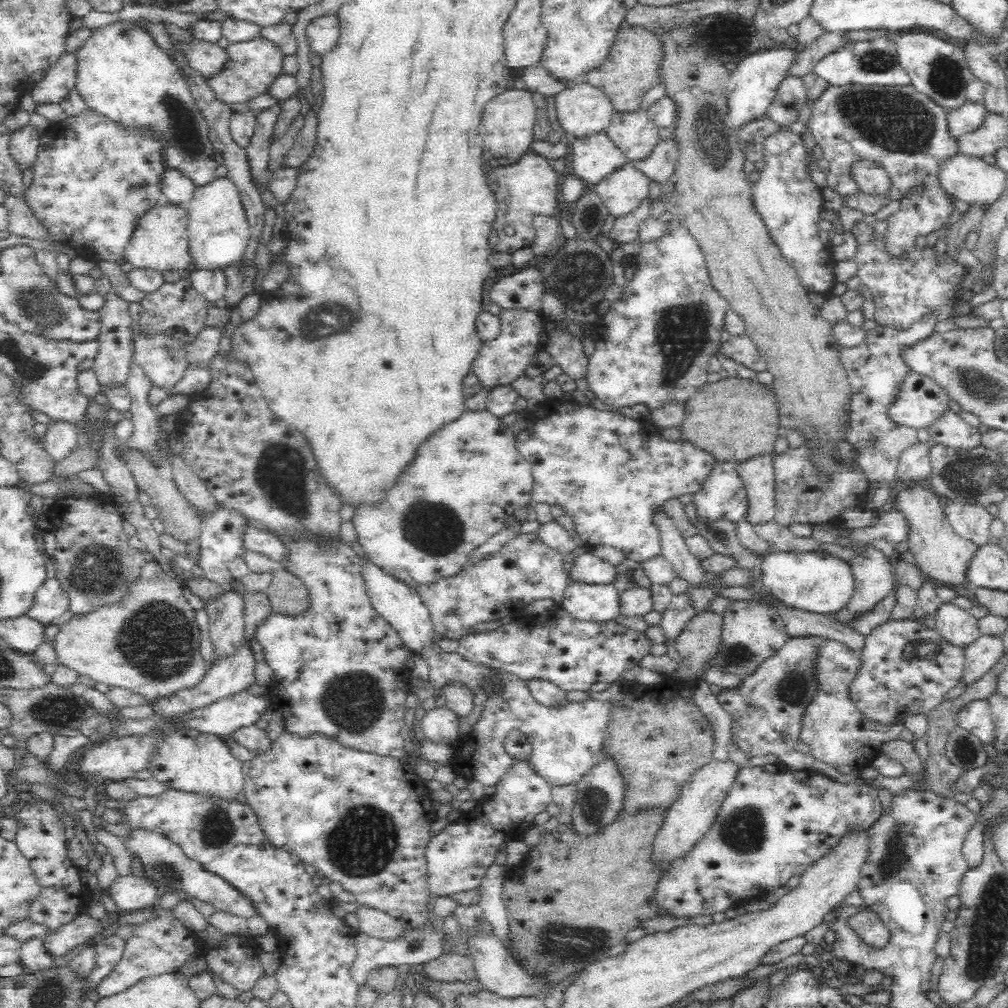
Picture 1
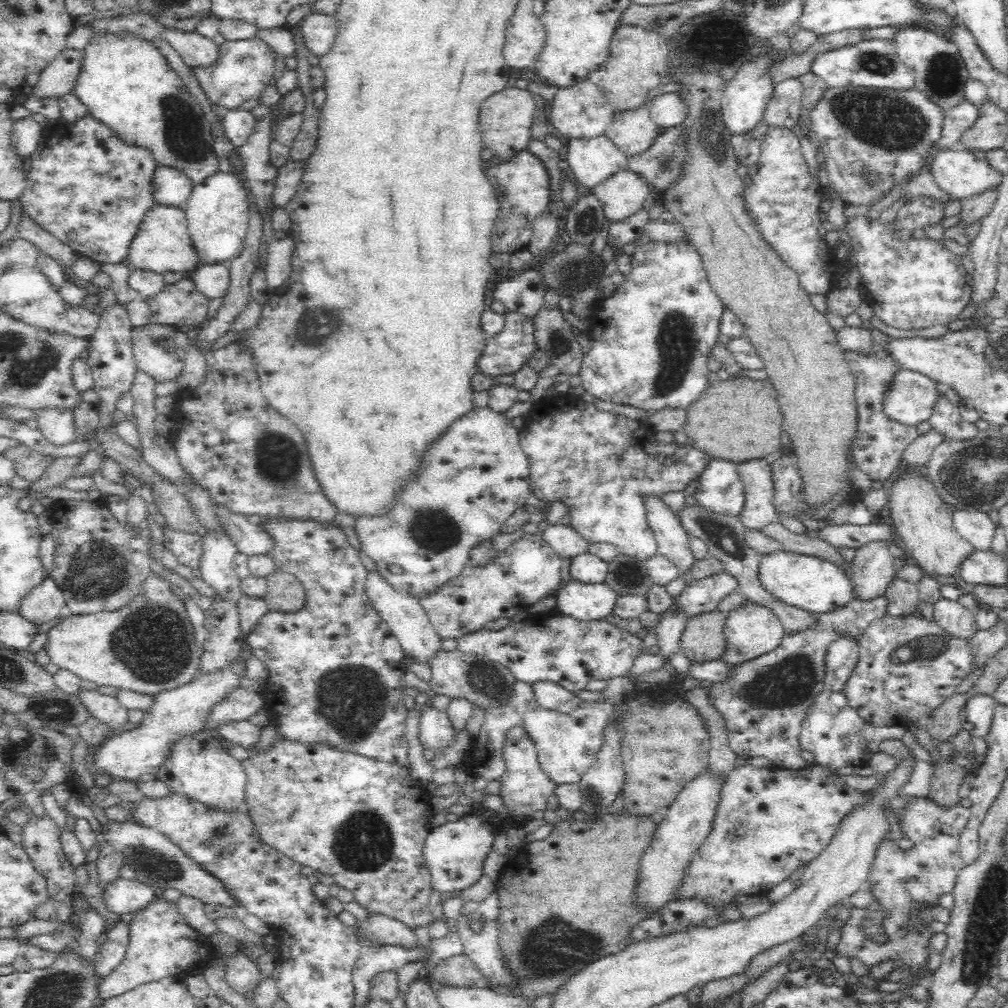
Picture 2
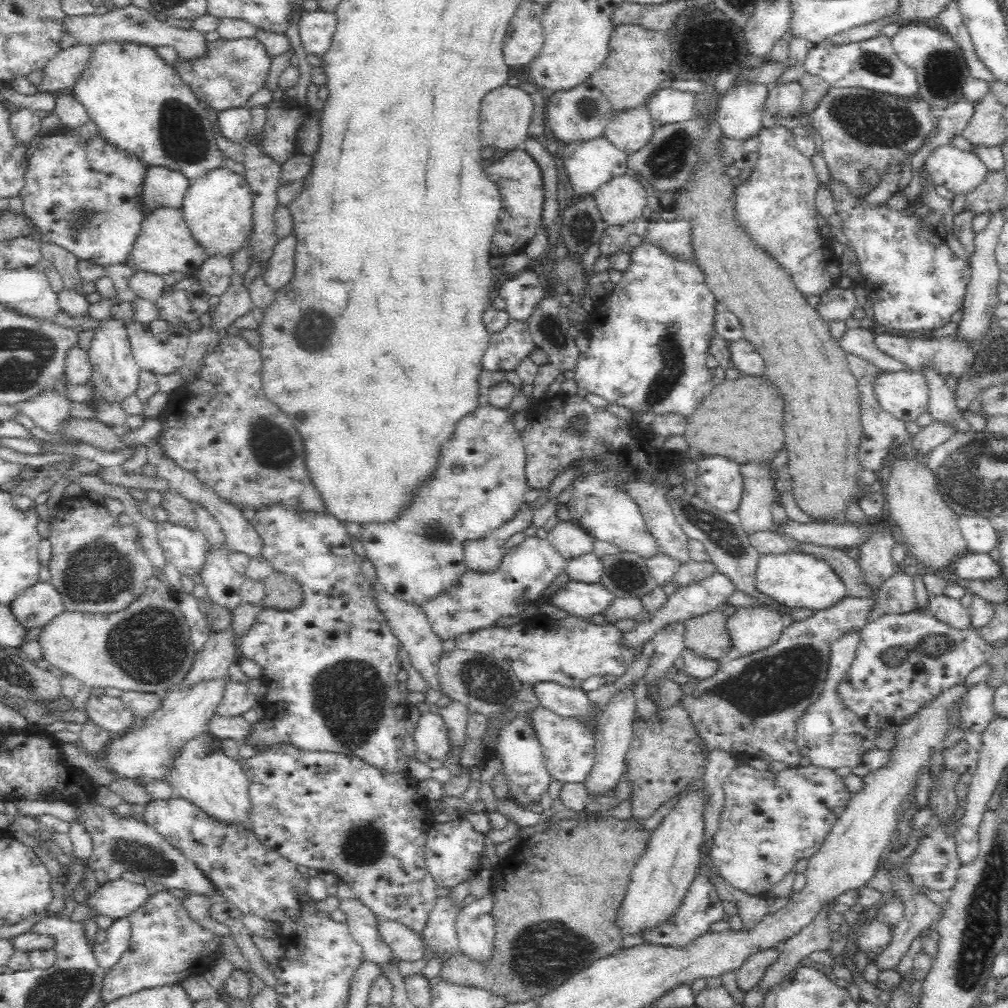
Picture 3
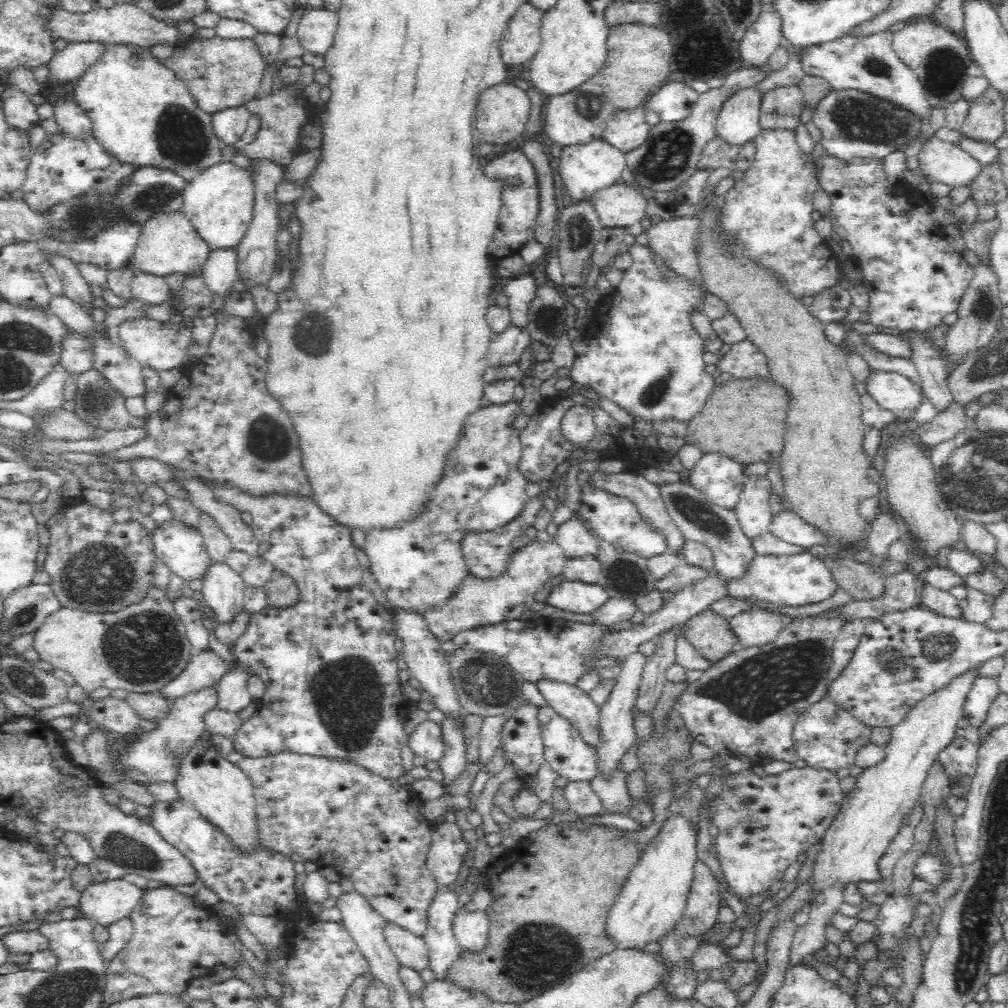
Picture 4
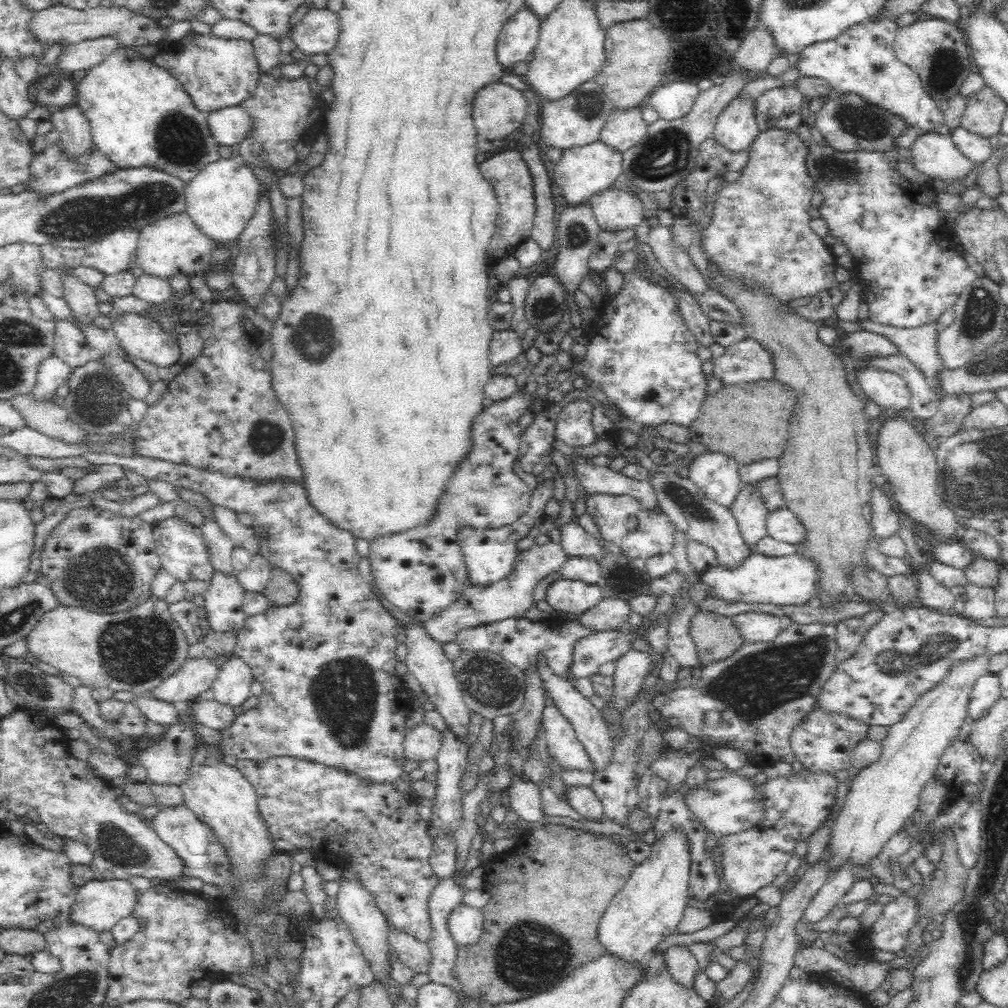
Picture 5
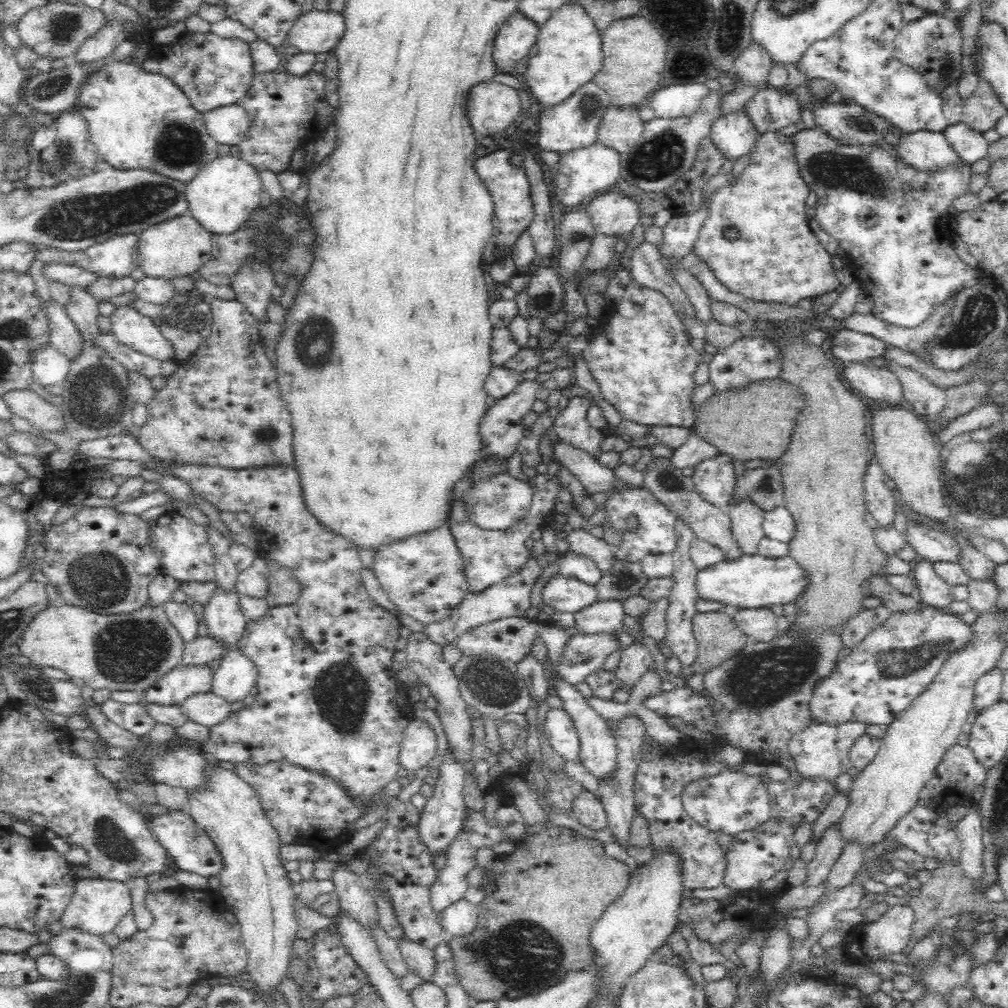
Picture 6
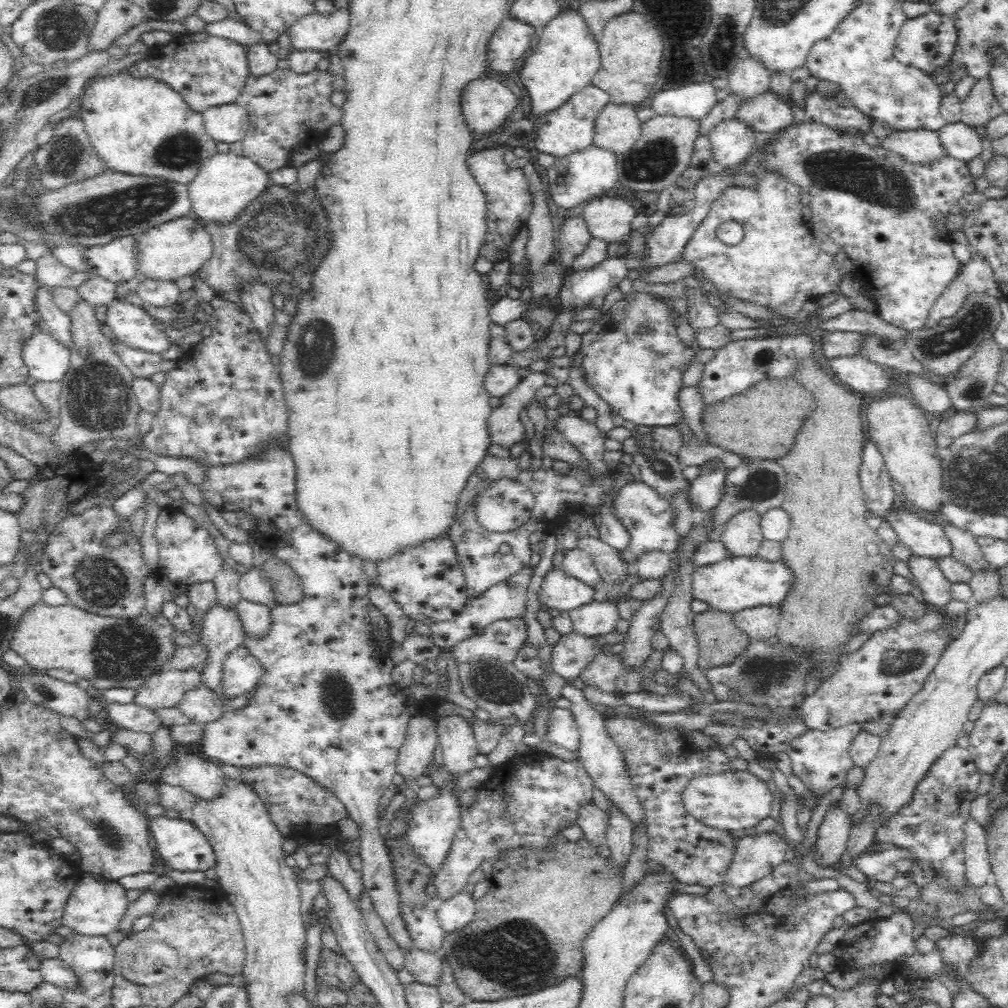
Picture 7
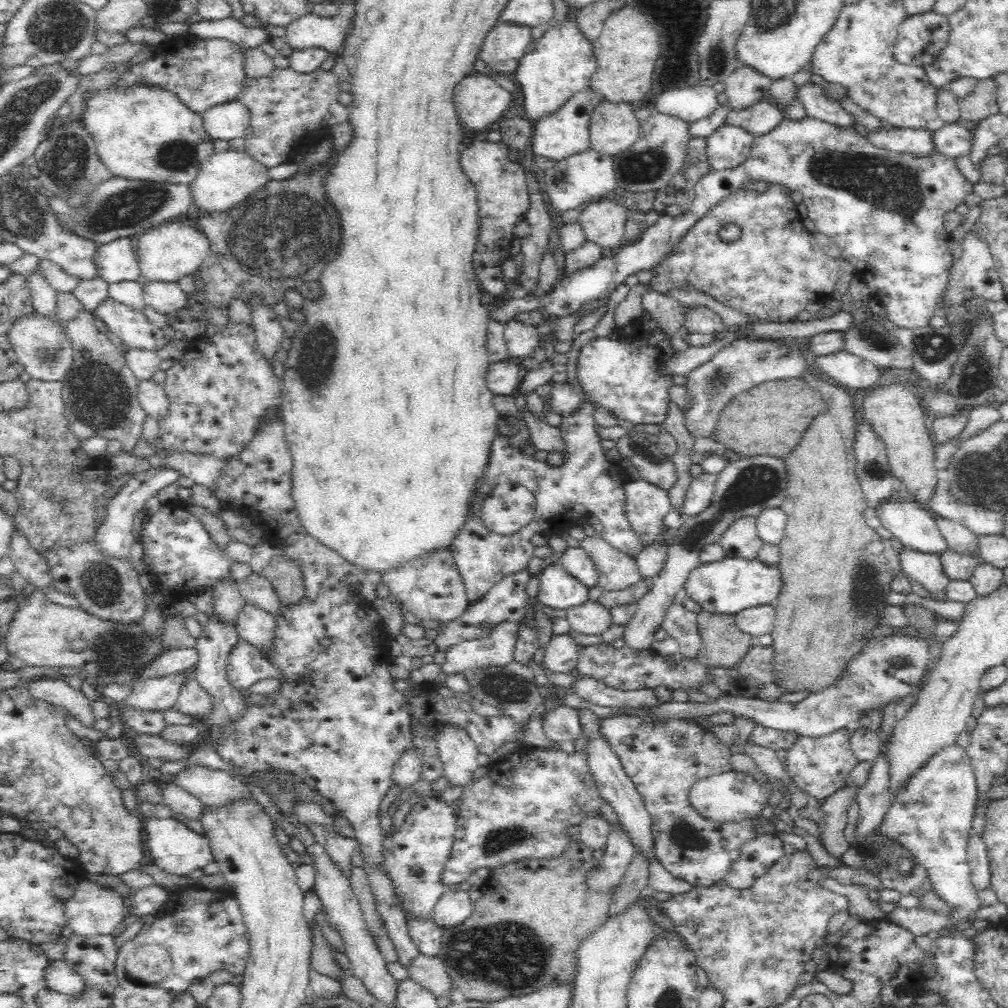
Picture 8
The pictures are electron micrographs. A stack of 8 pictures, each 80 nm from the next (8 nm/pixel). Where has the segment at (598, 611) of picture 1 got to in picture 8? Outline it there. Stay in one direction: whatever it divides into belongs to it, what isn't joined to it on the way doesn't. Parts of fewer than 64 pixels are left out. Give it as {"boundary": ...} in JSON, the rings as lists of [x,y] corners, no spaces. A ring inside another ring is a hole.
{"boundary":[[[559,560],[542,572],[537,598],[544,606],[566,610],[590,601],[588,590],[590,587],[570,576]]]}

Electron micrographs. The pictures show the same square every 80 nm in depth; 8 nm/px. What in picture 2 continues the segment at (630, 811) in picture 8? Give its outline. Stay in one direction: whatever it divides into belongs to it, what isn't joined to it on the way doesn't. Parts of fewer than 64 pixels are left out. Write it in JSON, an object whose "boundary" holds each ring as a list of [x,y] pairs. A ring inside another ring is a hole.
{"boundary":[[[536,681],[530,686],[531,694],[541,707],[550,710],[570,711],[579,705],[580,698],[552,681]]]}

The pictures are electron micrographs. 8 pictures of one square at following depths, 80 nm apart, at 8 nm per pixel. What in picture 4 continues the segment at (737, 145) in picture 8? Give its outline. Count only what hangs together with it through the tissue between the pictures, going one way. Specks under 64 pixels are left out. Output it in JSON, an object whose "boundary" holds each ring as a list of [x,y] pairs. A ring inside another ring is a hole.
{"boundary":[[[760,87],[734,91],[722,102],[714,118],[715,134],[736,145],[754,140],[763,129],[760,124],[762,98],[764,92]]]}

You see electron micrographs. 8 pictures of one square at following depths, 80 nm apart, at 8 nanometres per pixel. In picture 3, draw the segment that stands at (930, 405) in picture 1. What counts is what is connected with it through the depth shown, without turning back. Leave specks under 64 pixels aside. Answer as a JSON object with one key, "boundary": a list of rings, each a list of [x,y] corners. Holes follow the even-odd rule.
{"boundary":[[[922,371],[885,372],[874,389],[885,413],[902,422],[914,422],[929,411],[930,387]]]}

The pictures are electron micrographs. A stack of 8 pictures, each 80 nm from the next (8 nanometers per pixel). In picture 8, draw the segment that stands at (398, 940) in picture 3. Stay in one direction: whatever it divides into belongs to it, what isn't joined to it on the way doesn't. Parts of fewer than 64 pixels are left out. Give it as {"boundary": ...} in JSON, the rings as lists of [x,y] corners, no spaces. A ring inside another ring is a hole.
{"boundary":[[[419,952],[407,962],[405,967],[412,980],[430,989],[440,1000],[450,997],[451,978],[447,975],[446,967],[438,955]]]}

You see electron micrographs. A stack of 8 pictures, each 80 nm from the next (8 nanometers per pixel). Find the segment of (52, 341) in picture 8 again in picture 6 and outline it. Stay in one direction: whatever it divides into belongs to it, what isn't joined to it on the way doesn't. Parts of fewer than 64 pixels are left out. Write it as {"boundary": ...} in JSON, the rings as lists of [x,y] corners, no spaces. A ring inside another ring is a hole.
{"boundary":[[[46,347],[34,354],[32,372],[36,384],[42,388],[63,385],[70,370],[71,362],[64,358],[55,347]]]}

